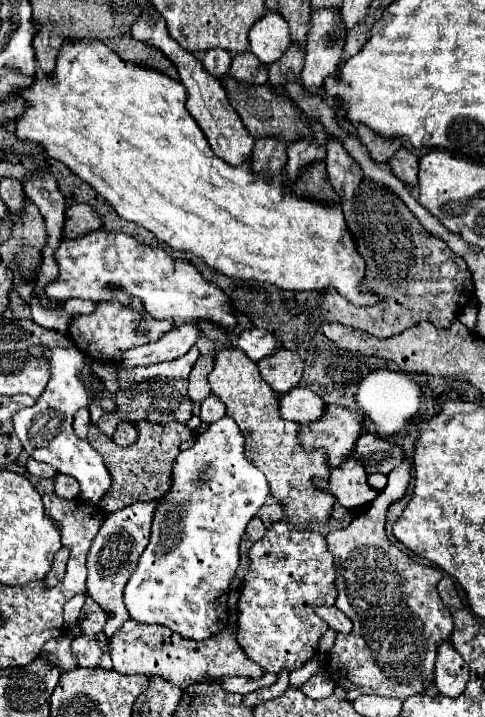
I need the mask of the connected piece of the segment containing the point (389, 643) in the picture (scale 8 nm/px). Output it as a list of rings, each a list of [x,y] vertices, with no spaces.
[[[405,459],[399,467],[395,467],[387,475],[389,483],[375,497],[371,507],[359,513],[347,529],[333,531],[327,537],[327,547],[335,557],[335,573],[337,573],[335,607],[341,609],[353,621],[353,631],[349,635],[339,633],[333,649],[327,653],[327,669],[335,685],[341,685],[347,691],[347,701],[353,701],[357,695],[381,695],[405,701],[407,697],[421,693],[421,689],[433,681],[437,645],[449,639],[453,631],[451,613],[443,605],[437,593],[437,583],[441,581],[443,571],[415,561],[411,555],[395,547],[385,535],[387,507],[405,495],[409,485],[409,469],[411,469],[411,459]]]

